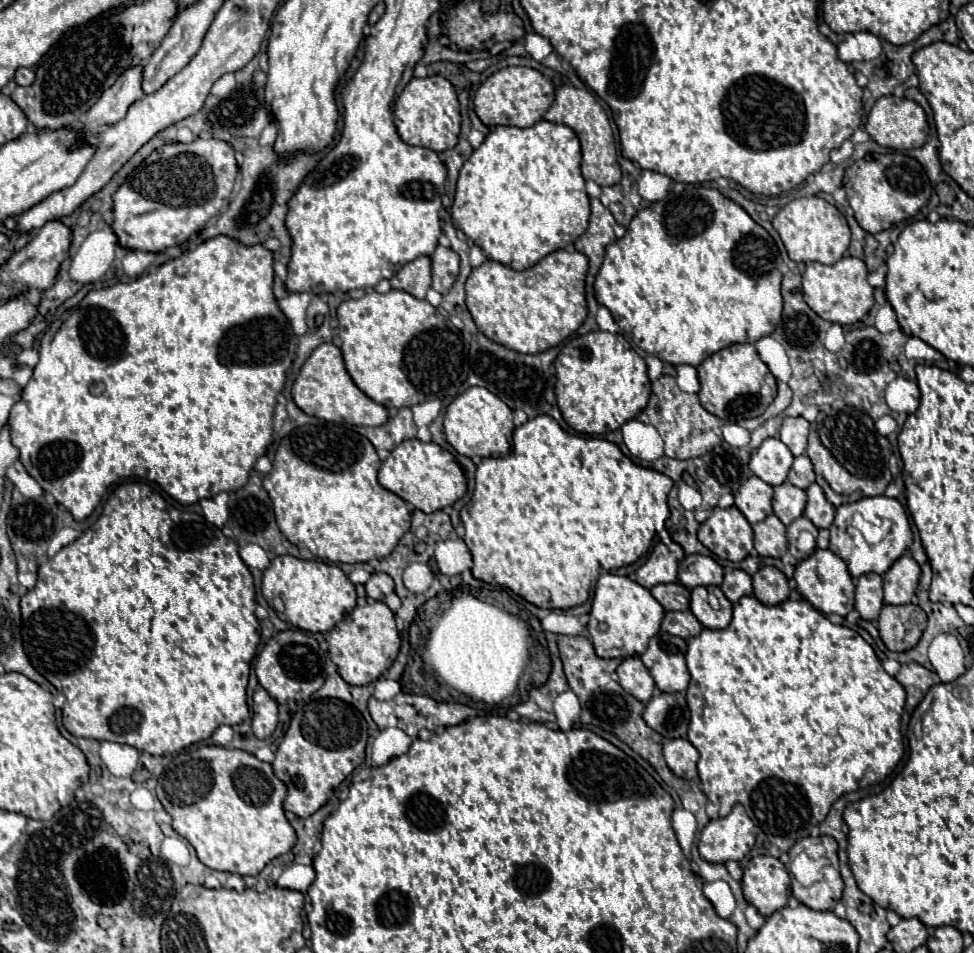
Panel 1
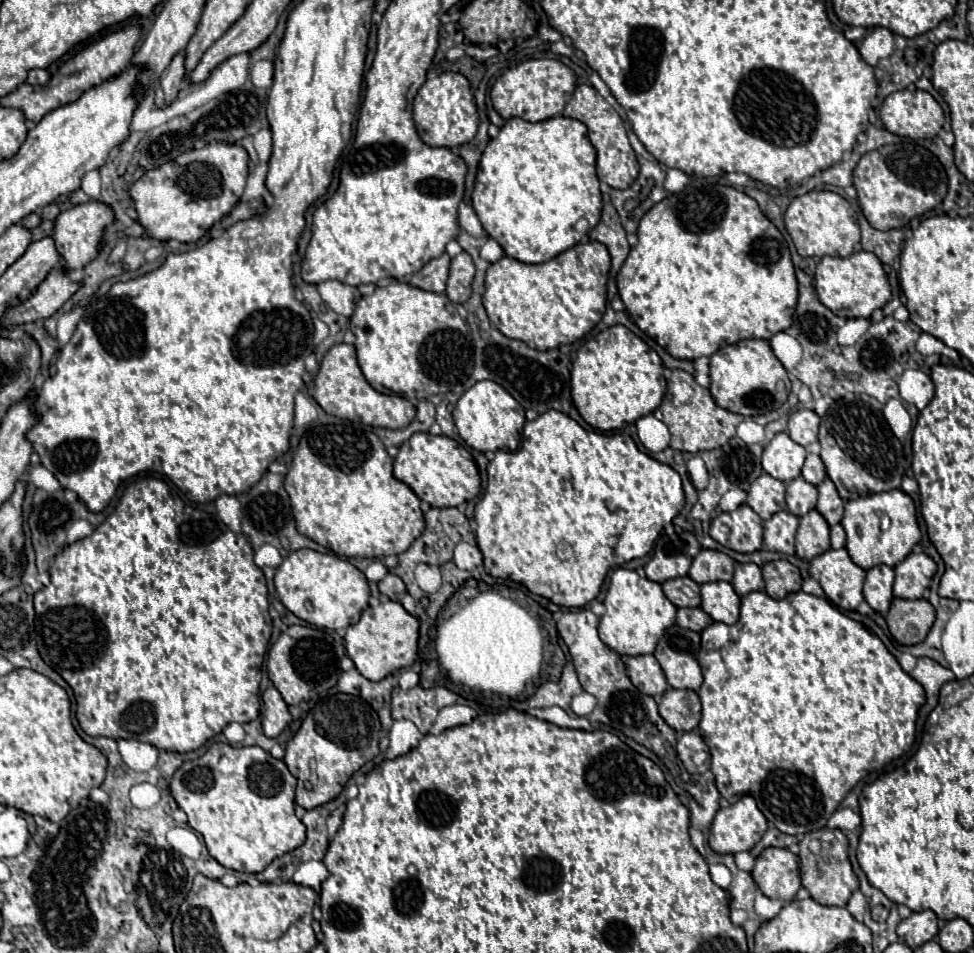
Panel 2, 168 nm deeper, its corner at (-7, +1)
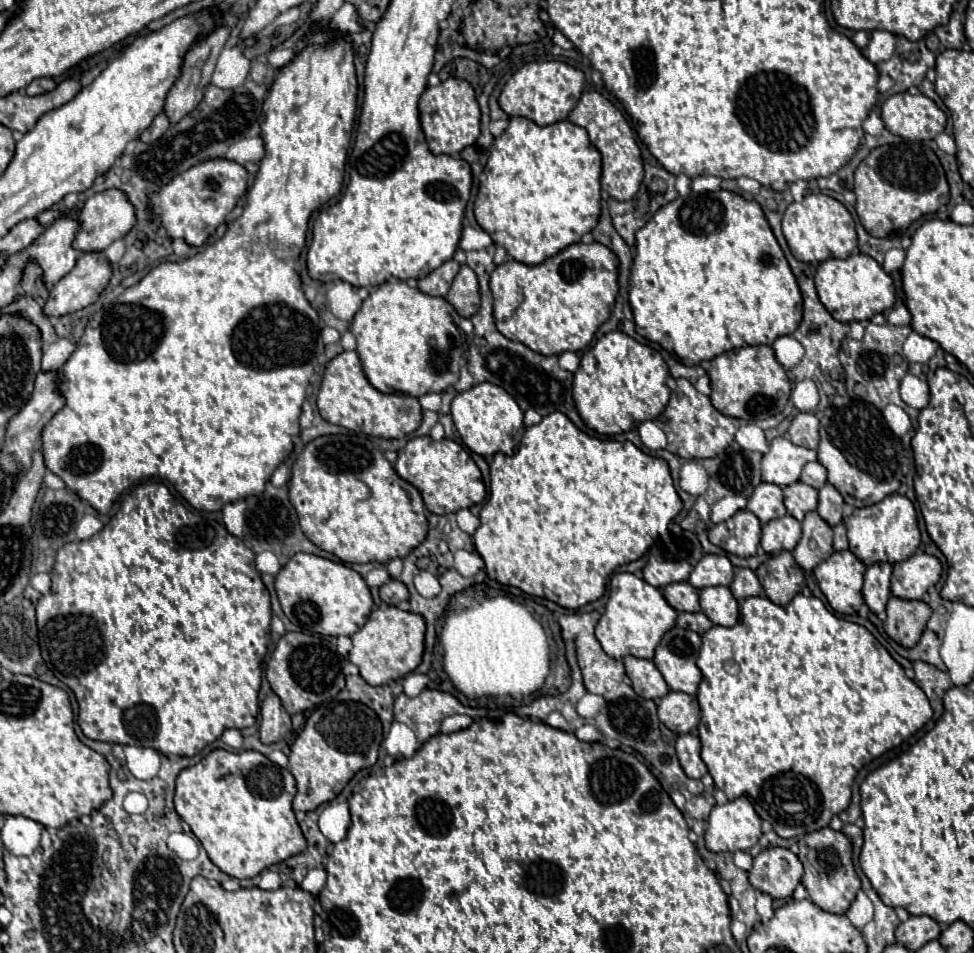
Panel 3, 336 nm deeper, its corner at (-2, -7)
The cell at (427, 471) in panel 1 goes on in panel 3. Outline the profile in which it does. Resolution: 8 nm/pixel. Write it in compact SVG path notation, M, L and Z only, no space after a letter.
M431 436L411 438L407 446L399 452L395 470L401 478L405 478L407 482L411 482L421 490L423 502L433 514L451 514L459 512L461 508L471 508L473 504L483 502L487 494L481 472L473 462L473 458L469 456L469 452L449 438L443 440L433 440Z

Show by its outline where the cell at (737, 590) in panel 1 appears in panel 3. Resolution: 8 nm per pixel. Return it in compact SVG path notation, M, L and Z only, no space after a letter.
M737 568L735 580L731 582L731 592L735 598L749 598L749 596L759 596L763 588L751 568Z

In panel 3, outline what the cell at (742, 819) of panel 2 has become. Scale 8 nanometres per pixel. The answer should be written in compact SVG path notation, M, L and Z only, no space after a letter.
M741 796L713 806L705 830L705 844L711 852L737 852L755 846L761 835L761 818L749 798Z

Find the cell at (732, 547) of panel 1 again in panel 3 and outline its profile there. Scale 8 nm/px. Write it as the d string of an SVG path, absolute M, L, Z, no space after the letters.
M739 510L727 522L715 524L709 530L709 540L715 546L743 558L753 556L757 552L759 538L761 538L759 518L749 510Z

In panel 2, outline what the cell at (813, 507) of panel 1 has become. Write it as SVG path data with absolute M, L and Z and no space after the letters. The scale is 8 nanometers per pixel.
M828 478L818 486L818 504L816 504L816 510L826 518L826 522L830 526L840 524L840 520L842 520L844 504L842 504L842 498L838 496L838 492L836 492L836 486Z

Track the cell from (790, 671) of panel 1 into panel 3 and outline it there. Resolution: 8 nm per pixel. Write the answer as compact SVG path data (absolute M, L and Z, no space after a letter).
M797 594L787 606L777 606L765 596L749 596L741 602L741 616L739 622L731 628L713 626L703 634L703 646L697 658L697 666L703 672L703 682L697 692L697 700L701 706L701 722L699 722L699 738L703 744L701 758L709 768L709 774L715 780L715 786L727 794L729 800L747 796L753 802L759 818L771 822L773 830L781 838L801 838L813 830L821 830L829 826L831 818L843 810L847 810L851 802L851 786L857 772L871 762L873 758L881 756L883 752L903 744L911 738L925 722L931 720L933 710L925 692L905 676L903 666L899 666L891 654L879 644L879 640L865 628L843 618L837 618L827 606L815 596Z

